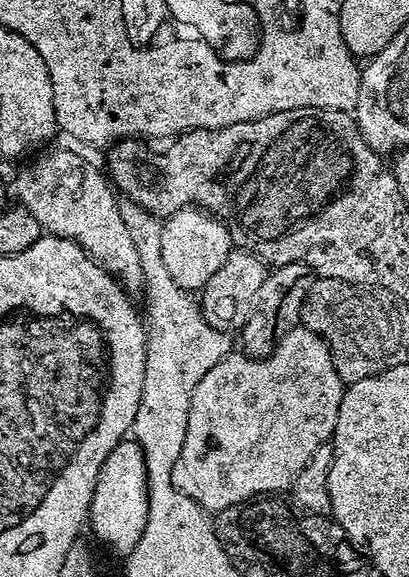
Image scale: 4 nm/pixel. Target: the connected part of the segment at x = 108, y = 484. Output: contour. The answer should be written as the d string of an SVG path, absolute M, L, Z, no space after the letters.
M136 440L120 442L99 472L93 499L89 505L88 525L113 550L128 556L141 543L145 525L149 522L149 472L145 463L145 451Z

